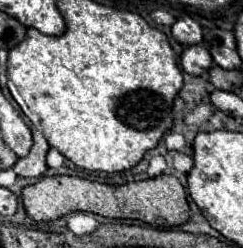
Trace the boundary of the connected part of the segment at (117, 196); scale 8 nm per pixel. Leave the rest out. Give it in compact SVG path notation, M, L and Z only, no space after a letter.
M69 175L41 177L37 183L27 185L21 191L21 201L25 205L27 215L35 221L53 221L71 211L89 211L111 219L139 219L153 227L171 229L183 225L189 219L187 195L175 175L159 175L153 179L125 185L105 185Z

